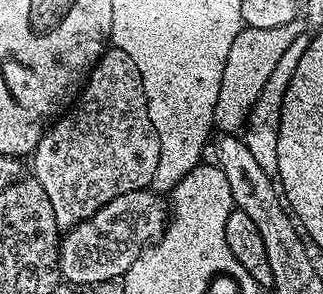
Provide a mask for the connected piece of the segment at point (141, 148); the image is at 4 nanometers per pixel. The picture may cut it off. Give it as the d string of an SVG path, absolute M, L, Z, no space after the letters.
M109 48L90 72L85 89L71 109L60 115L39 140L31 155L31 174L43 184L58 227L68 228L95 216L103 204L123 196L123 192L151 187L159 156L159 136L148 116L139 68L127 52Z

